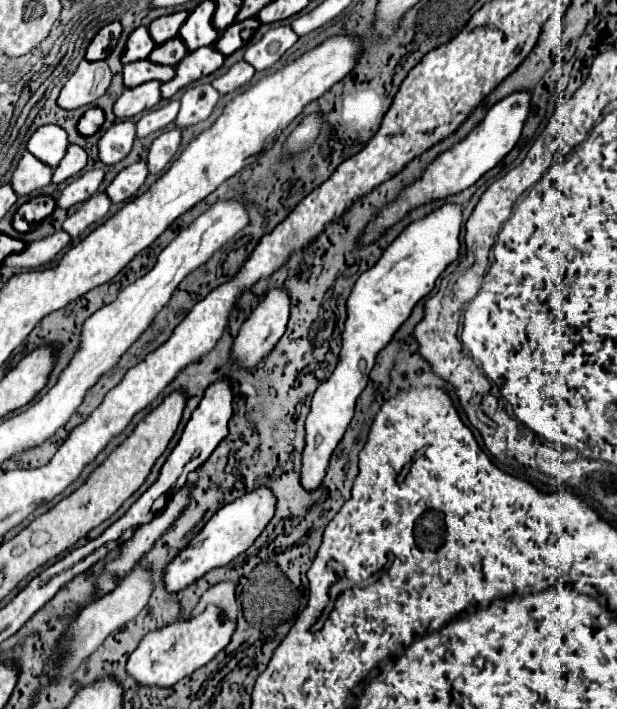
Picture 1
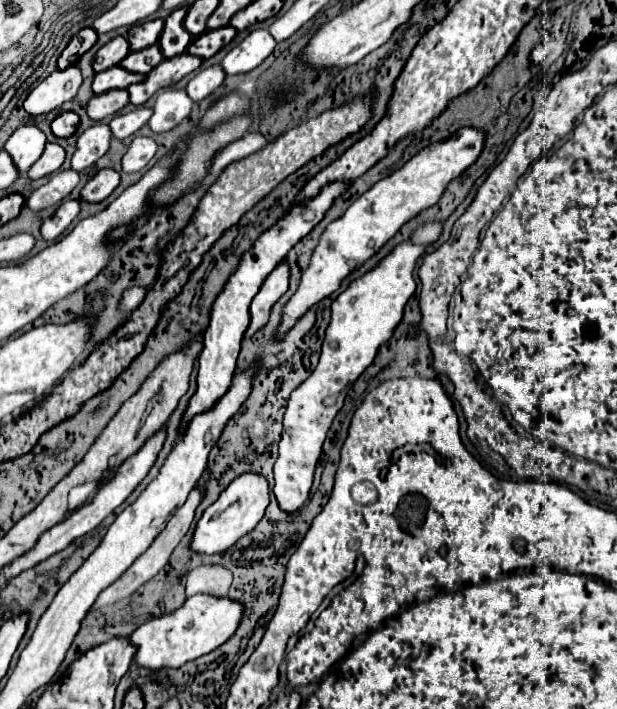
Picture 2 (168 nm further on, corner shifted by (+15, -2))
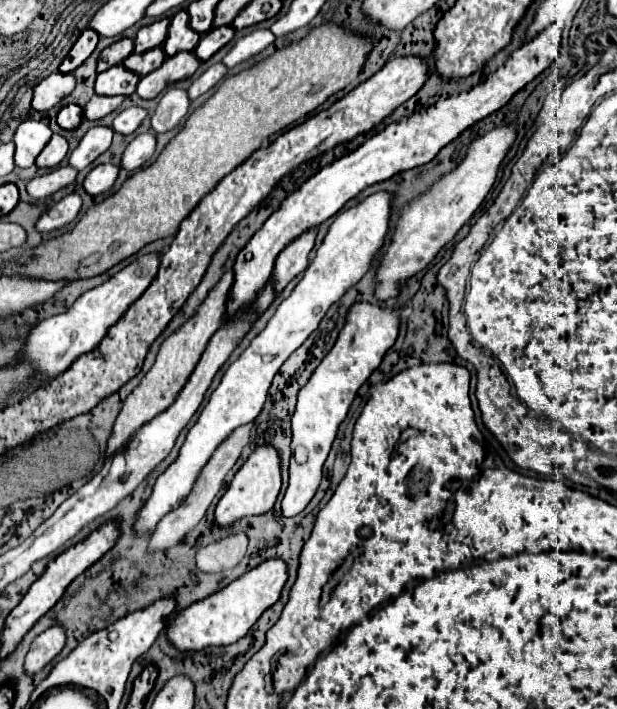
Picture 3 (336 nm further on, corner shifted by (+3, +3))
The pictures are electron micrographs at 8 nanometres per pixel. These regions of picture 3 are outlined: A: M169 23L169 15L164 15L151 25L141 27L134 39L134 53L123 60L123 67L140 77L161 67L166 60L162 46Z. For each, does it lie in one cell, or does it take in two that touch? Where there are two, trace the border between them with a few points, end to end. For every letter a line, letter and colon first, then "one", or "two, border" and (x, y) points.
A: two, border (161, 48), (157, 46), (149, 48), (144, 52), (134, 53)

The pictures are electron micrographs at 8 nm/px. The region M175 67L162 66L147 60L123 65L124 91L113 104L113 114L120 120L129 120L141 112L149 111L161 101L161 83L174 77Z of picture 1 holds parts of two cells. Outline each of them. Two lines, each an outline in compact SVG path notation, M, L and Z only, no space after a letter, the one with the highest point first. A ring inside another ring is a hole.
M138 60L123 65L122 80L126 88L134 88L144 82L169 82L174 77L174 73L173 66L162 66L147 60Z
M150 81L134 88L124 87L113 104L113 114L120 120L129 120L145 110L153 109L161 101L160 86L160 82Z

